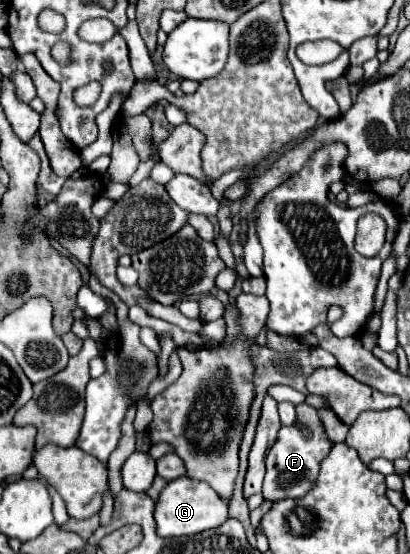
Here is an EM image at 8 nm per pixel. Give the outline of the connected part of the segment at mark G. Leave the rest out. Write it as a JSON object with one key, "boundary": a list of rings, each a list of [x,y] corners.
{"boundary":[[[177,477],[161,491],[159,501],[155,505],[155,521],[157,533],[161,537],[181,537],[181,535],[197,535],[207,529],[221,527],[227,521],[227,503],[217,497],[217,493],[205,483],[189,477]]]}

